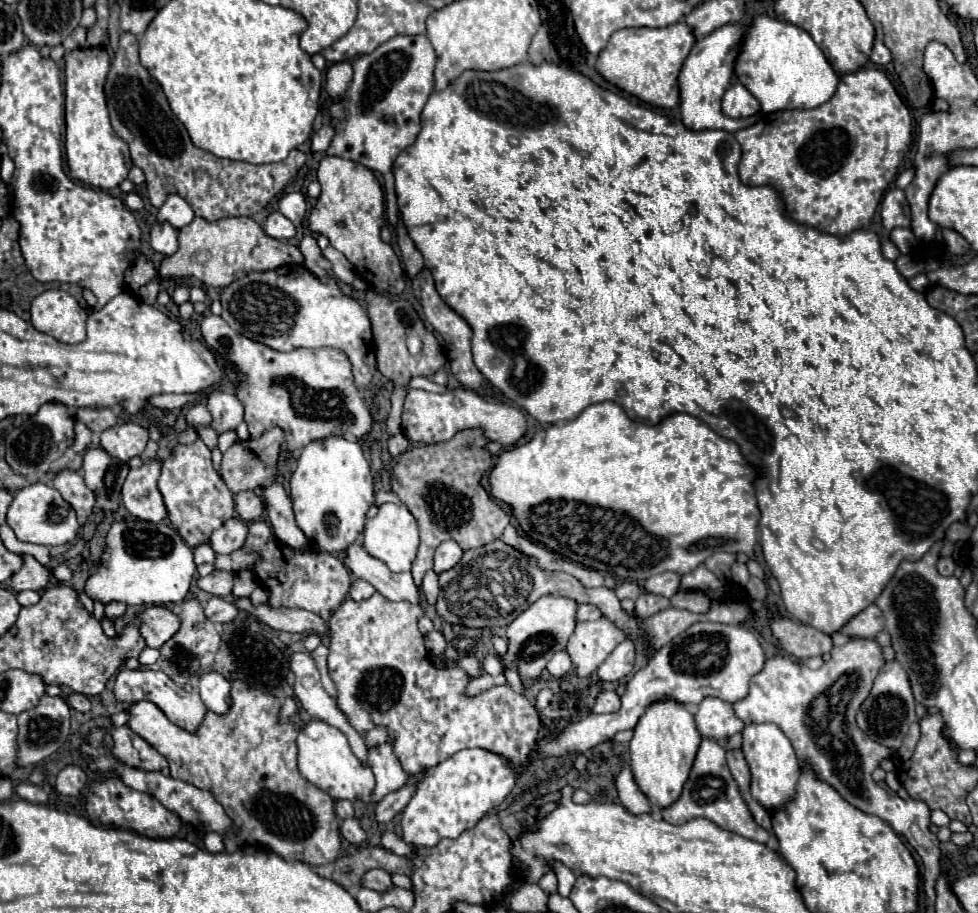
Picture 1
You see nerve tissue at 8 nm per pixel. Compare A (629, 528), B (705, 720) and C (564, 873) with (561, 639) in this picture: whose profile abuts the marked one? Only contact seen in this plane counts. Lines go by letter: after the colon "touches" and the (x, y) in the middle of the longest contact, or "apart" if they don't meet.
A: apart
B: apart
C: apart

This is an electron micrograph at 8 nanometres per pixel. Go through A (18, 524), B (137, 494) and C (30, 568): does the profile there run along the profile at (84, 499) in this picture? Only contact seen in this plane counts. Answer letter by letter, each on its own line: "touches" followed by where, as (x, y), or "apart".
A: touches (67, 502)
B: apart
C: apart

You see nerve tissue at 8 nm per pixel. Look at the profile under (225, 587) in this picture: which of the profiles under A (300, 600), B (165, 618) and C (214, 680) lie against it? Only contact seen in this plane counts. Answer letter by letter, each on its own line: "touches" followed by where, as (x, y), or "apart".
A: touches (224, 570)
B: apart
C: apart

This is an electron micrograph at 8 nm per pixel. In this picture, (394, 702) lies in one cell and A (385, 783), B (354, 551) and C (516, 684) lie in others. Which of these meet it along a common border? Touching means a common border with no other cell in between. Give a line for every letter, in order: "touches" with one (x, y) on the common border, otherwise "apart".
A: touches (398, 759)
B: touches (397, 601)
C: touches (513, 689)

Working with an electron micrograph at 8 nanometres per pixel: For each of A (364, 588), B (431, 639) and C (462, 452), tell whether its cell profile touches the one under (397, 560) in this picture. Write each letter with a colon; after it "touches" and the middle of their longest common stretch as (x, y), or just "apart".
A: apart
B: apart
C: touches (418, 531)

